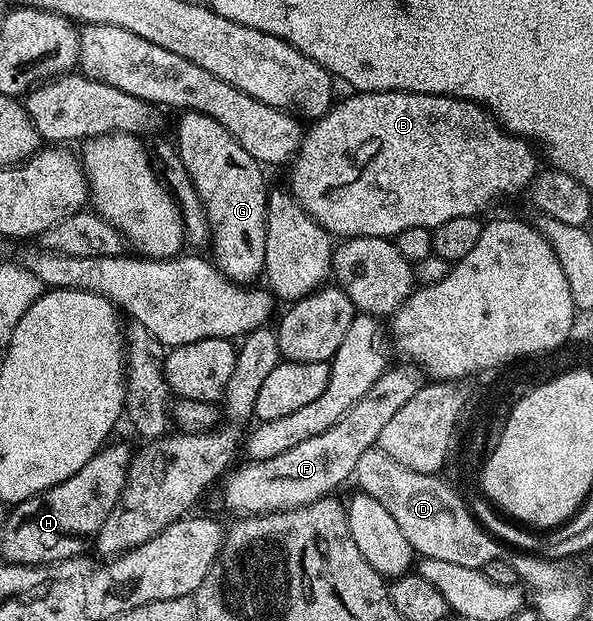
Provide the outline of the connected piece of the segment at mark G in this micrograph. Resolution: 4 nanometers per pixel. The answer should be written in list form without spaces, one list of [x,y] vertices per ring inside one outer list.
[[[185,110],[179,117],[180,123],[176,126],[174,145],[180,155],[182,164],[186,168],[186,172],[190,176],[190,180],[194,184],[194,188],[198,192],[198,196],[202,200],[202,204],[206,208],[206,216],[212,229],[210,246],[211,249],[216,249],[216,256],[214,256],[215,266],[232,282],[241,284],[255,283],[257,281],[255,278],[261,277],[264,274],[264,261],[266,260],[266,220],[268,219],[268,191],[270,186],[269,183],[264,183],[265,167],[261,163],[256,162],[254,156],[250,156],[250,152],[246,152],[246,148],[242,148],[242,144],[238,144],[238,140],[234,140],[234,136],[230,136],[230,132],[226,132],[226,128],[222,128],[222,124],[218,124],[218,120],[214,120],[197,110]]]

